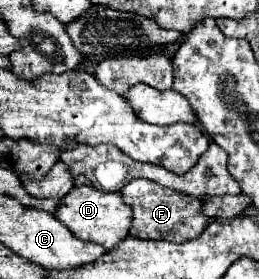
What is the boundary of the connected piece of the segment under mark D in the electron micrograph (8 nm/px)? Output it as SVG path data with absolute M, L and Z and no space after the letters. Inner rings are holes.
M80 186L72 188L56 208L54 216L68 226L70 232L74 232L80 240L96 242L106 246L106 250L112 250L118 242L122 242L128 236L130 222L132 222L132 210L122 202L120 192L102 192L94 186Z

